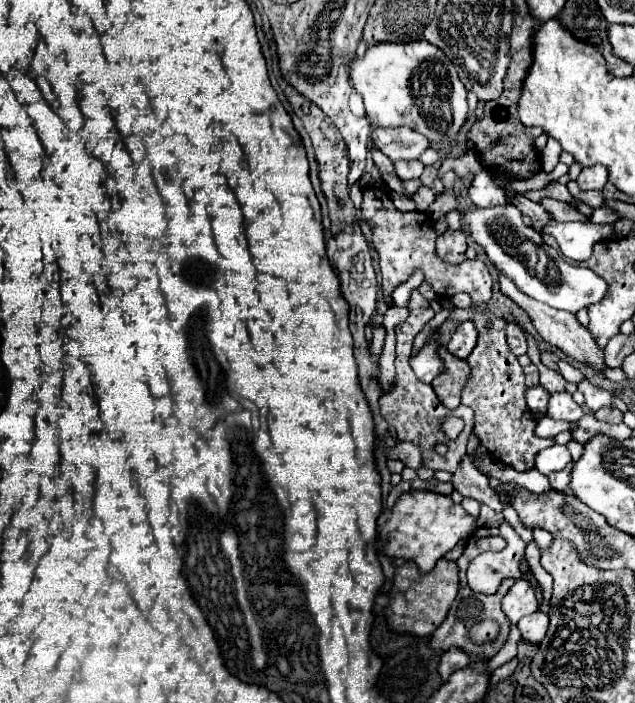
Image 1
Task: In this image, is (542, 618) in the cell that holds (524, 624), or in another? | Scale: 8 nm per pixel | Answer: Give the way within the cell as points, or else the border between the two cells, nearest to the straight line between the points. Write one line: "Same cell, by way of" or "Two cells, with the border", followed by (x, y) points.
Same cell, by way of (534, 626)

